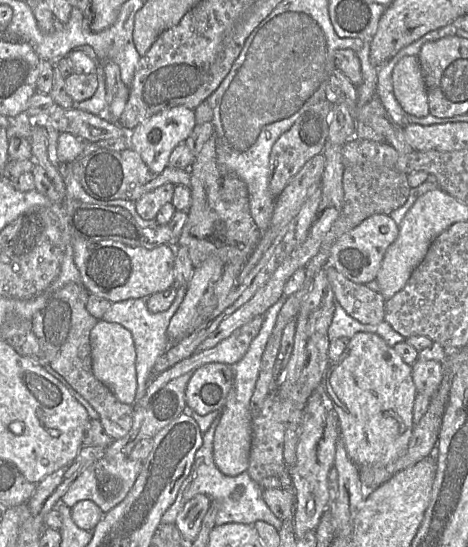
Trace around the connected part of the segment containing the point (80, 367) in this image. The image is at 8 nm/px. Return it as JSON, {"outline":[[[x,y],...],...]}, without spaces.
{"outline":[[[68,283],[52,292],[45,305],[32,320],[32,331],[38,339],[49,366],[62,375],[67,382],[94,408],[105,432],[113,439],[121,439],[131,430],[133,406],[120,402],[113,392],[99,381],[92,370],[90,332],[97,323],[86,309],[89,291],[82,283]]]}

